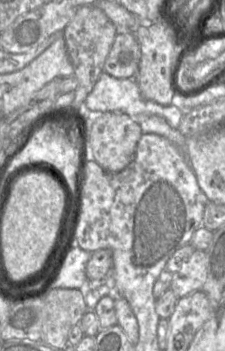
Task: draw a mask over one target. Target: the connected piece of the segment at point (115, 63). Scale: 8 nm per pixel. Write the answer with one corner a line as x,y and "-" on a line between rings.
119,32
104,62
103,71
115,78
135,78
140,58
140,45
134,33

